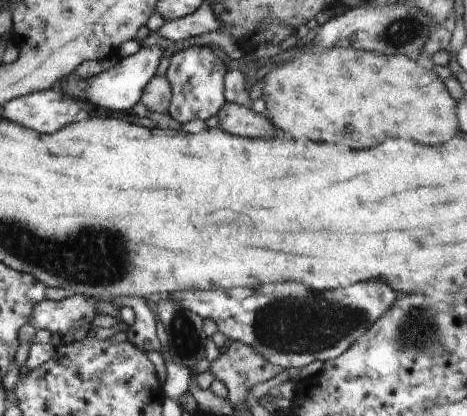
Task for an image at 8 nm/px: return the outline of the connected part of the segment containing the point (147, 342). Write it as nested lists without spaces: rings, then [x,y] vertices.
[[[138,296],[114,297],[111,303],[118,309],[126,306],[134,310],[136,320],[133,326],[126,330],[128,342],[143,349],[150,362],[154,364],[160,382],[164,383],[167,370],[161,355],[161,344],[156,337],[155,314],[150,310],[145,299]]]

